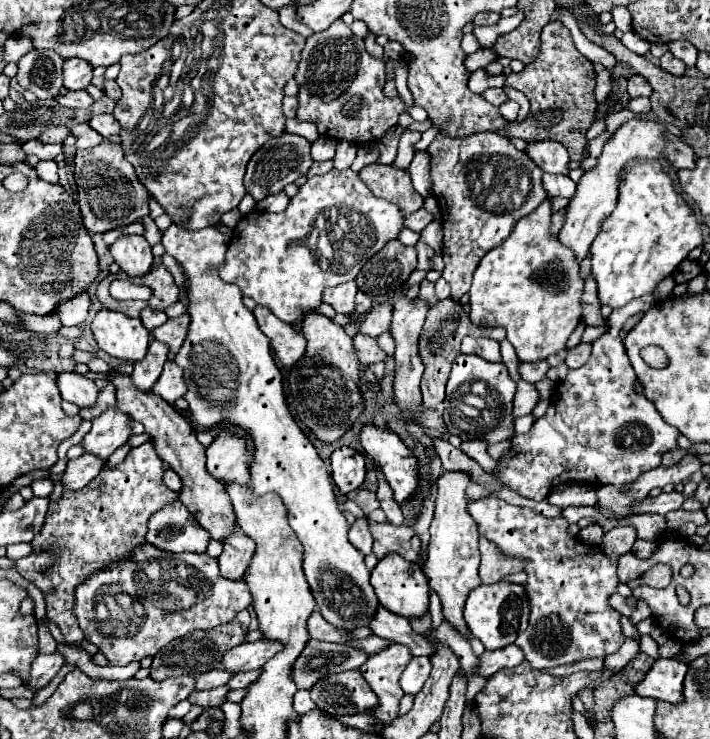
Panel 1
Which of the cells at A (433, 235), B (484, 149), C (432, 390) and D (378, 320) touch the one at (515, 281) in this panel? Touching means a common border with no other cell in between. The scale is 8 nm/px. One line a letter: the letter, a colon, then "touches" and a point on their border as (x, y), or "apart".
A: apart
B: touches (503, 241)
C: touches (488, 326)
D: apart

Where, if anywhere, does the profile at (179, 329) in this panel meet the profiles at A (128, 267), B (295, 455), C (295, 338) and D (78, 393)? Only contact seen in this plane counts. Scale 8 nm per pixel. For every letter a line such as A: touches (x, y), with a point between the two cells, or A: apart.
A: apart
B: touches (187, 331)
C: apart
D: apart

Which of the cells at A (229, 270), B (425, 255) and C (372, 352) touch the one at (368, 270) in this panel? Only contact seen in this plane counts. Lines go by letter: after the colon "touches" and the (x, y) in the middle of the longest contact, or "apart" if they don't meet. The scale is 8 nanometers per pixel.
A: touches (372, 256)
B: touches (416, 256)
C: apart

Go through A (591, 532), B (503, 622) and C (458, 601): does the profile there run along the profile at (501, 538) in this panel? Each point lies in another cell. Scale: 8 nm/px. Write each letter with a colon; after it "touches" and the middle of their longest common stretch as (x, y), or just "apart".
A: touches (587, 543)
B: touches (529, 613)
C: touches (472, 519)

